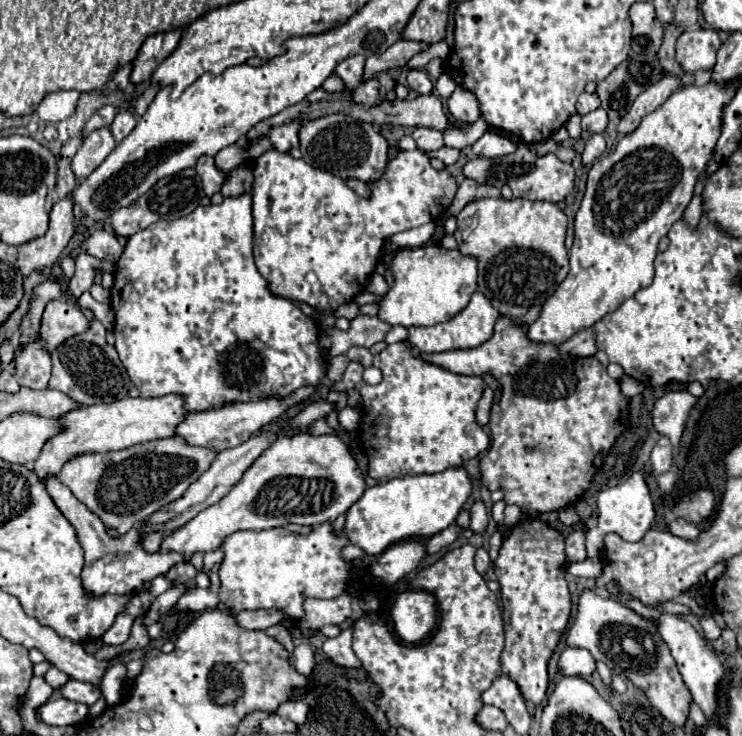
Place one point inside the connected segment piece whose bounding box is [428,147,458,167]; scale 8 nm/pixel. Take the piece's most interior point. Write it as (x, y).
(449, 156)

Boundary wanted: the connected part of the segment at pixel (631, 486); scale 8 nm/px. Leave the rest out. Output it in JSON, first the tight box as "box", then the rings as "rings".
{"box":[586,473,655,558],"rings":[[[634,473],[628,481],[612,487],[612,489],[604,489],[598,495],[598,527],[590,529],[586,533],[586,552],[589,558],[598,558],[603,551],[603,541],[608,533],[616,533],[620,535],[624,541],[640,541],[646,531],[652,527],[655,520],[655,508],[652,501],[650,491],[642,473]]]}

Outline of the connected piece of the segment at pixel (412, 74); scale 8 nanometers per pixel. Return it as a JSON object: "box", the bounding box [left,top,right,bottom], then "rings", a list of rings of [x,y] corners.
{"box":[408,69,432,95],"rings":[[[418,69],[408,71],[408,87],[412,91],[416,91],[418,95],[428,95],[432,91],[432,83],[430,83],[428,75],[424,71],[418,71]]]}

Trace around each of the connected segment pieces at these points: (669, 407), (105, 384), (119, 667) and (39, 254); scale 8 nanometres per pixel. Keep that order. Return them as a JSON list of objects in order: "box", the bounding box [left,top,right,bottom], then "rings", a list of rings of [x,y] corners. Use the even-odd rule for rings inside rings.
[{"box":[652,391,696,447],"rings":[[[688,391],[666,393],[654,403],[654,409],[652,409],[654,431],[658,431],[660,435],[666,435],[672,447],[678,447],[684,431],[684,423],[694,403],[696,403],[696,397],[690,395]]]},{"box":[48,319,132,407],"rings":[[[98,319],[90,321],[90,327],[66,339],[60,347],[52,351],[52,379],[48,389],[58,389],[74,399],[80,407],[94,403],[114,403],[128,397],[132,383],[114,347],[106,343],[106,329]]]},{"box":[100,663,126,703],"rings":[[[114,663],[106,675],[104,675],[104,683],[100,685],[102,695],[108,699],[108,703],[118,703],[120,701],[120,689],[126,681],[126,665],[124,663]]]},{"box":[18,195,76,275],"rings":[[[72,195],[58,201],[50,211],[50,227],[46,235],[36,237],[18,249],[18,267],[22,275],[30,275],[36,269],[52,267],[72,235],[76,233],[76,217],[74,217],[74,199]]]}]

